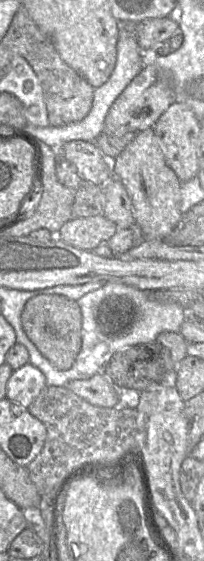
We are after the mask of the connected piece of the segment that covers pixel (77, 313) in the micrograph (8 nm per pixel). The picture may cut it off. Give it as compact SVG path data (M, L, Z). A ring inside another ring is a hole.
M58 294L30 298L22 311L23 329L39 352L57 369L70 369L82 347L82 312L77 300Z

